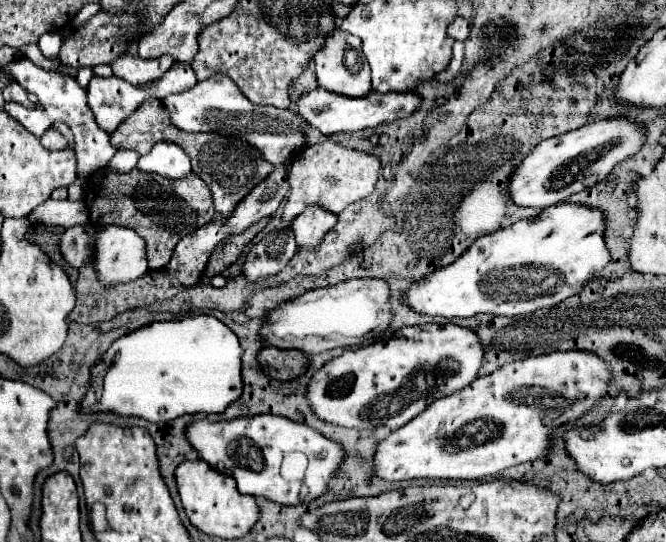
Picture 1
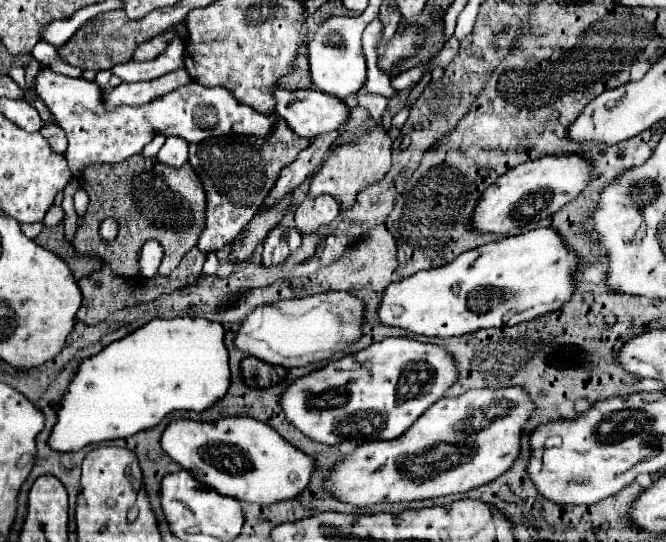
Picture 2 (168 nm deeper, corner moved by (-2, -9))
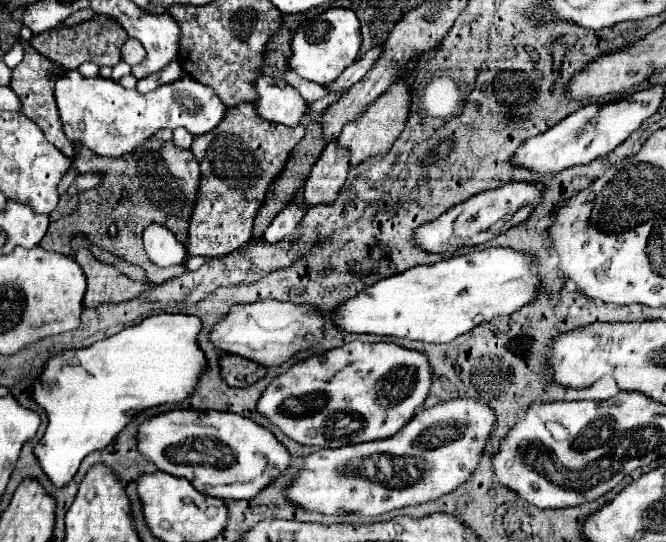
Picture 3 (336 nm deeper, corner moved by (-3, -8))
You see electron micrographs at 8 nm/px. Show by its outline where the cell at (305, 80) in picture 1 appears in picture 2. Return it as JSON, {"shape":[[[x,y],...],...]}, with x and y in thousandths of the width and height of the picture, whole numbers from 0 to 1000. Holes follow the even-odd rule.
{"shape":[[[458,85],[449,89],[449,103],[443,107],[443,129],[434,133],[431,140],[419,144],[419,159],[425,159],[428,166],[440,166],[440,162],[461,162],[467,159],[467,144],[464,144],[464,122],[461,122],[461,92]]]}

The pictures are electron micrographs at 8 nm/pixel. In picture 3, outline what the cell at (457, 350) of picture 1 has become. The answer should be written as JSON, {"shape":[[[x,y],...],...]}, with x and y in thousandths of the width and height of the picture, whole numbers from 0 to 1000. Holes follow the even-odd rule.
{"shape":[[[526,629],[414,696],[393,725],[387,758],[453,821],[517,825],[595,803],[634,755],[646,714],[649,677],[637,651],[577,629]]]}

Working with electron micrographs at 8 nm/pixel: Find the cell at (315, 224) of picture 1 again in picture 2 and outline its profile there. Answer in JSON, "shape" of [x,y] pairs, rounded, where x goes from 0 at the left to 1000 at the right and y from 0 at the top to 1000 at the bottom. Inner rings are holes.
{"shape":[[[491,358],[476,365],[458,365],[443,391],[443,413],[452,428],[473,428],[479,417],[503,406],[509,387],[509,373]]]}

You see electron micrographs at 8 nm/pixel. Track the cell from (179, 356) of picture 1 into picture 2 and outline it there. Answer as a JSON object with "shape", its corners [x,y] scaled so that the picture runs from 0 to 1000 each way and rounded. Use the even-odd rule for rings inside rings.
{"shape":[[[233,587],[197,613],[194,620],[167,631],[149,653],[122,664],[101,723],[80,749],[86,782],[77,793],[71,819],[86,834],[113,834],[134,819],[191,808],[209,793],[230,790],[260,756],[311,756],[341,727],[347,708],[341,646],[335,635],[335,601],[311,587]]]}

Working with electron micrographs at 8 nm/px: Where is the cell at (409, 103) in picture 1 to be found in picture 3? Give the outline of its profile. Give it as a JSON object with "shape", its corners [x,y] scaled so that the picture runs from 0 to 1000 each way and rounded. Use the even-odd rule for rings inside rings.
{"shape":[[[390,138],[384,146],[384,168],[390,175],[384,186],[387,208],[408,227],[444,234],[462,212],[462,186],[426,146]]]}

